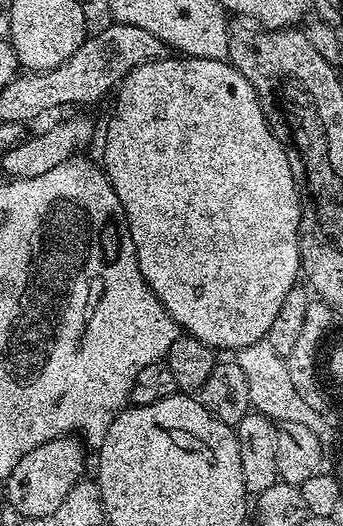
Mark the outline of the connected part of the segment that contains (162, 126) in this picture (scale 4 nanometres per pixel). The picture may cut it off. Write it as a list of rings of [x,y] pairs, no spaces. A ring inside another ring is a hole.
[[[167,57],[132,69],[132,73],[128,73],[118,84],[117,95],[114,116],[106,127],[106,140],[102,143],[100,166],[116,193],[121,214],[126,214],[124,226],[130,231],[138,268],[151,293],[164,305],[164,309],[178,322],[185,334],[204,341],[219,352],[237,353],[244,346],[265,340],[284,297],[300,279],[298,230],[302,206],[288,157],[278,138],[270,131],[270,124],[266,121],[252,85],[248,85],[248,81],[244,81],[244,77],[226,59]]]

